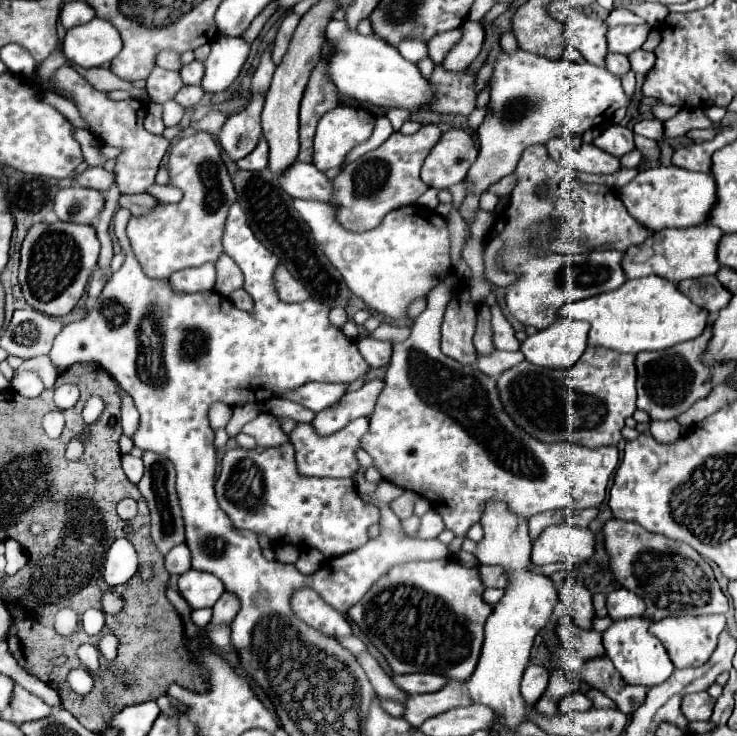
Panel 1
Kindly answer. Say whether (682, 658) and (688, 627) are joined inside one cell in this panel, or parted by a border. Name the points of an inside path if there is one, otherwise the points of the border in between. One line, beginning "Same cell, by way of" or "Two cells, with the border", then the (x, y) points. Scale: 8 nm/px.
Same cell, by way of (693, 643)

